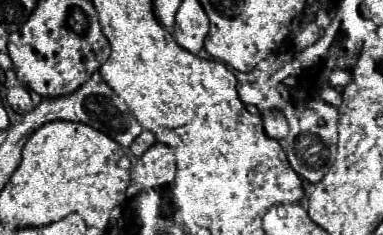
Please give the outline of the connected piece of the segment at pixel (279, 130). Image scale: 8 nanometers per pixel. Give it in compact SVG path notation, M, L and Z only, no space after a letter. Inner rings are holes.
M270 111L264 115L264 131L272 139L284 139L288 135L288 121L282 111Z

